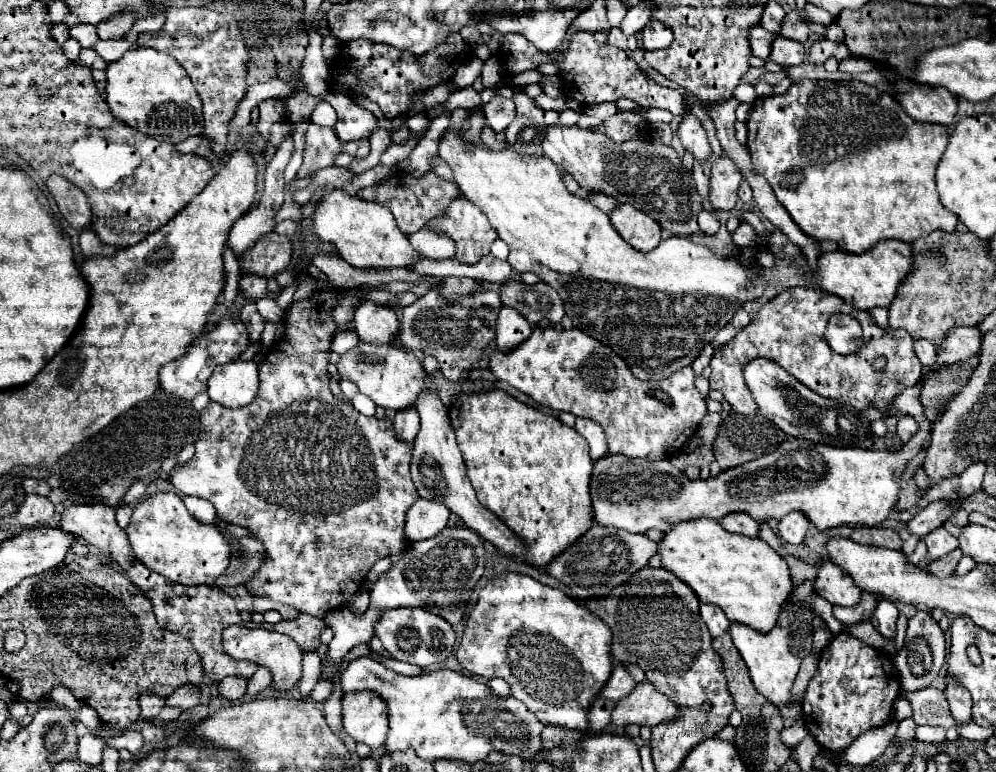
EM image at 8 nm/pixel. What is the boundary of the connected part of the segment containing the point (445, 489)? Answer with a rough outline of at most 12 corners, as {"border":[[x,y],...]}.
{"border":[[435,392],[417,400],[411,478],[503,554],[523,540],[483,508]]}

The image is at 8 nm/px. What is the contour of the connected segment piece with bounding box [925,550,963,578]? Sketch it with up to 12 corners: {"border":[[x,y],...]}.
{"border":[[955,550],[925,566],[937,578],[953,576],[963,552]]}

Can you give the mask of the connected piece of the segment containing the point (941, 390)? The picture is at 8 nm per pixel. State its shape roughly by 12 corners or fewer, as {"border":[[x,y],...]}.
{"border":[[971,360],[923,378],[925,418],[935,422],[971,374]]}

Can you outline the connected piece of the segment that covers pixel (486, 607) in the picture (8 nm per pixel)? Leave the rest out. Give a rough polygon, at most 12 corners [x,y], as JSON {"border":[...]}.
{"border":[[489,580],[455,658],[543,724],[589,730],[611,630],[565,592]]}

